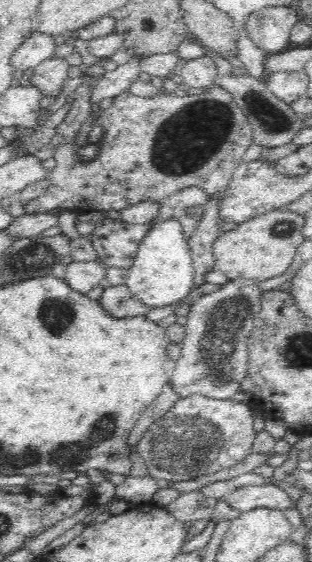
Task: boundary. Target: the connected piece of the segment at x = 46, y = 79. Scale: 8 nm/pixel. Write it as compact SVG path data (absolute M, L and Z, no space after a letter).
M54 56L42 61L33 69L31 83L42 90L42 97L47 95L56 99L60 95L62 87L70 79L67 76L67 70L65 58Z

